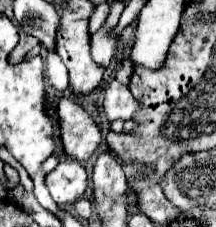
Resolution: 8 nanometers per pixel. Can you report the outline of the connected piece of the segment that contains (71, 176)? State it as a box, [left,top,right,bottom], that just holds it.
[45,160,87,206]

